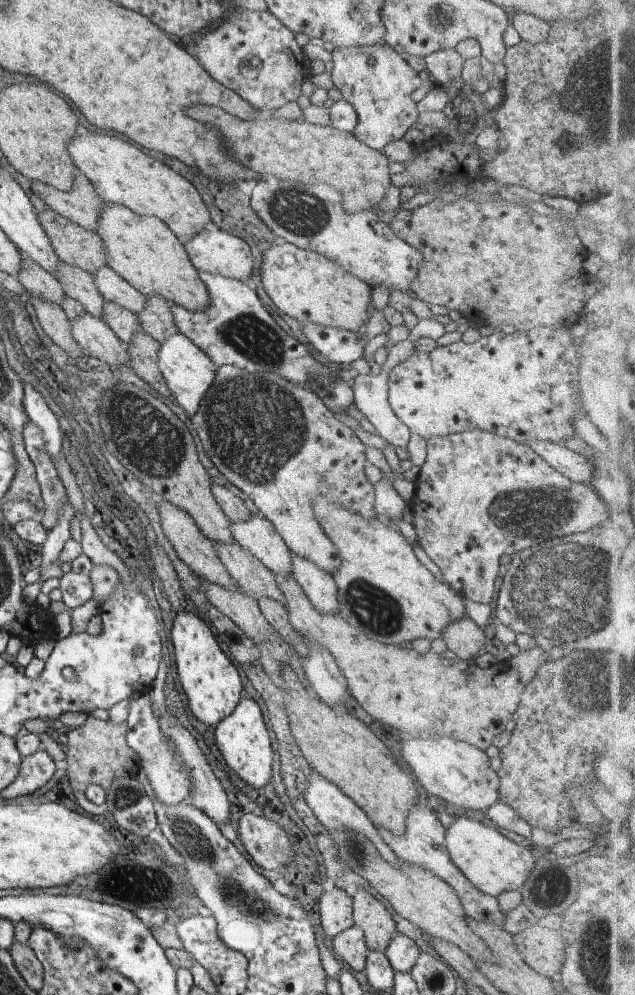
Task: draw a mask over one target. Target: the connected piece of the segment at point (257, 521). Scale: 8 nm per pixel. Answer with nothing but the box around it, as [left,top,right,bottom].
[231,517,294,576]

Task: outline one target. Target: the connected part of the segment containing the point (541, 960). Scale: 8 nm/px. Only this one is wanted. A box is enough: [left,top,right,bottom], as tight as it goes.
[512,923,568,979]

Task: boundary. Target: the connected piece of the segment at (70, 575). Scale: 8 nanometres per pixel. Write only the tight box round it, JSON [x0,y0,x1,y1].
[58,571,94,610]

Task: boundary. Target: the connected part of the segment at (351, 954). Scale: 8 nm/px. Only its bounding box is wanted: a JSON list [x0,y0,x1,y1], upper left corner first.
[332,924,370,970]

